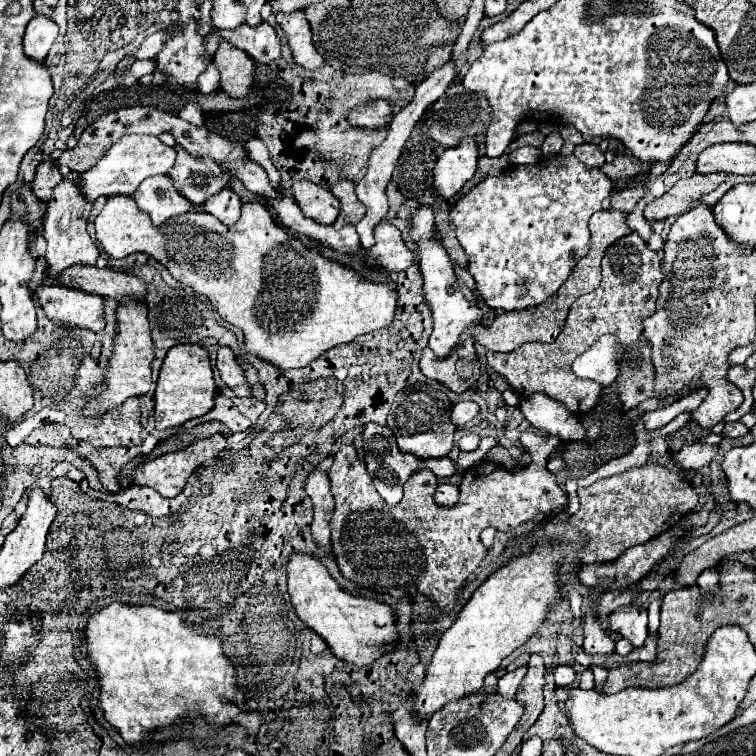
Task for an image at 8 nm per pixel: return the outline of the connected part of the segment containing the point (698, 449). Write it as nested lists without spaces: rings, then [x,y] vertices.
[[[692,443],[680,449],[680,453],[674,457],[674,463],[682,469],[702,469],[710,465],[716,455],[718,455],[718,445]]]

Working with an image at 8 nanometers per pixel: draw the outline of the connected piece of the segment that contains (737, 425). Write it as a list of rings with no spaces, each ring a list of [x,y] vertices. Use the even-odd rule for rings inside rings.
[[[740,421],[726,423],[724,427],[724,435],[730,438],[738,438],[746,435],[749,429]]]

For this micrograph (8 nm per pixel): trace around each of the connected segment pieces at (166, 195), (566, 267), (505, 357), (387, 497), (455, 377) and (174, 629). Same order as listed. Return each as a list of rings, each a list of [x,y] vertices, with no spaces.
[[[168,175],[148,177],[144,183],[140,183],[132,197],[136,199],[140,211],[152,217],[154,225],[162,225],[170,217],[192,211],[192,203],[176,191],[172,177]]]
[[[574,155],[542,157],[534,165],[512,165],[496,177],[486,177],[468,195],[458,199],[450,211],[456,225],[456,239],[466,251],[468,271],[480,295],[492,309],[522,311],[544,303],[568,279],[576,261],[588,251],[588,219],[602,209],[606,197],[614,193],[614,183],[602,169],[588,169]]]
[[[632,231],[612,243],[612,247],[608,247],[602,259],[602,283],[592,293],[582,295],[574,301],[566,325],[554,343],[526,343],[524,347],[518,347],[512,353],[486,351],[484,359],[488,367],[506,377],[510,387],[520,397],[544,393],[566,405],[566,409],[574,415],[588,413],[598,405],[602,397],[602,387],[594,381],[578,379],[570,371],[572,359],[584,353],[598,337],[616,335],[616,339],[624,347],[624,353],[620,353],[620,359],[624,359],[624,367],[628,365],[632,369],[640,369],[642,359],[638,351],[638,341],[642,335],[642,323],[656,311],[658,287],[662,279],[664,275],[660,269],[658,255],[642,241],[636,231]]]
[[[368,423],[364,425],[364,459],[368,463],[368,473],[376,485],[376,490],[384,501],[389,505],[396,505],[402,499],[402,488],[406,479],[418,471],[418,469],[430,469],[436,477],[452,477],[458,473],[456,461],[452,461],[450,457],[440,457],[440,459],[420,459],[416,455],[408,455],[408,453],[400,453],[396,439],[392,435],[390,429],[384,429],[376,423]]]
[[[468,337],[464,343],[456,345],[444,359],[436,359],[436,355],[432,355],[432,349],[426,347],[422,351],[420,371],[426,377],[444,383],[454,393],[470,389],[482,375],[482,367],[474,351],[474,339]]]
[[[112,603],[90,617],[86,625],[86,639],[88,655],[96,661],[96,669],[100,673],[100,707],[106,721],[120,731],[126,743],[134,745],[146,739],[146,733],[158,725],[172,723],[186,715],[204,715],[216,725],[240,723],[248,729],[250,735],[256,735],[260,717],[248,713],[242,707],[242,693],[238,693],[234,687],[234,667],[224,655],[220,639],[196,633],[192,627],[182,623],[180,615],[146,605],[128,607],[122,603]]]

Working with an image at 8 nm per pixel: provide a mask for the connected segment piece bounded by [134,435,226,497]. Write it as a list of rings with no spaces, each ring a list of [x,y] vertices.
[[[212,435],[208,439],[202,439],[202,441],[196,441],[194,445],[182,449],[182,451],[176,451],[176,453],[166,453],[154,461],[146,461],[142,463],[136,471],[134,471],[134,483],[138,485],[148,485],[152,489],[156,489],[162,497],[176,497],[184,485],[188,483],[190,475],[204,463],[204,461],[210,461],[214,457],[218,457],[218,453],[226,447],[226,437],[224,435]]]

